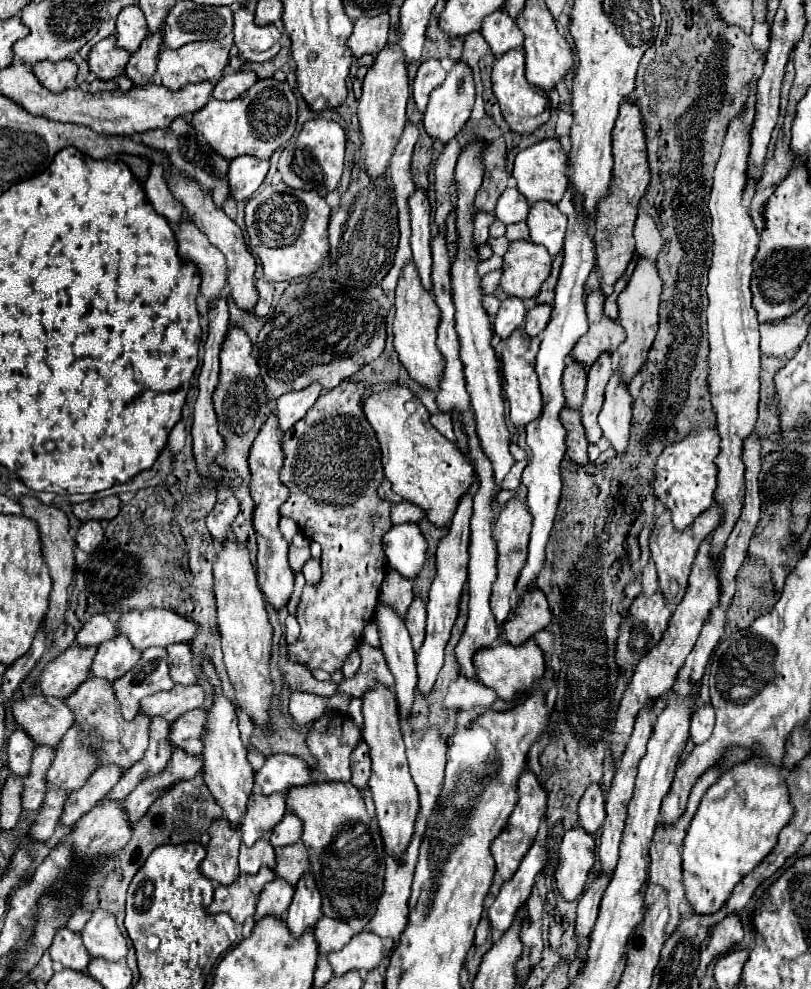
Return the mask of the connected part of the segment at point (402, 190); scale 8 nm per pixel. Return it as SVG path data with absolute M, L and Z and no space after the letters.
M408 121L406 129L400 137L400 143L396 145L396 151L390 161L390 179L394 187L394 197L398 208L398 225L400 231L400 245L394 260L393 267L382 281L382 289L388 293L396 287L400 271L406 263L412 261L412 251L410 251L410 215L408 215L408 193L416 189L412 171L410 171L410 159L414 145L418 141L420 133L418 127Z

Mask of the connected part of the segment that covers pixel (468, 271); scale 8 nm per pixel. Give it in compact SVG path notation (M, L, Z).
M472 143L472 147L464 147L456 171L456 257L452 261L452 295L456 305L456 333L460 339L460 357L464 363L464 375L466 375L466 389L470 393L470 403L474 411L476 431L482 445L482 451L492 461L494 467L494 481L496 481L496 493L502 491L502 481L510 473L514 465L514 457L510 455L510 433L506 425L506 413L504 413L504 393L502 393L502 371L500 371L500 359L494 353L492 347L492 319L486 313L482 299L482 287L480 287L480 275L478 275L478 245L474 241L474 213L472 207L476 191L480 189L480 183L484 181L484 167L480 167L480 147Z

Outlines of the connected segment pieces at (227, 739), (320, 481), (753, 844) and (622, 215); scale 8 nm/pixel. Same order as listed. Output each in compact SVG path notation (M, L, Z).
M212 663L204 665L204 673L210 677L210 683L216 689L216 699L214 699L214 707L208 711L208 723L206 723L206 737L204 737L204 781L212 793L212 797L216 799L216 803L222 807L226 819L238 827L242 823L246 805L248 805L248 797L252 793L252 785L254 785L254 769L248 761L248 749L240 739L240 731L238 731L238 719L236 719L236 707L234 703L222 695L222 687L220 687L220 679L214 671Z
M344 381L310 407L308 415L294 423L284 433L284 469L280 479L290 489L288 501L280 507L282 517L290 517L298 523L300 531L322 547L322 579L314 587L304 587L296 619L300 623L300 637L294 645L288 645L290 661L302 663L308 669L324 669L328 673L342 667L346 657L356 649L362 639L366 621L374 617L380 585L386 577L386 555L382 537L390 531L390 503L380 499L376 489L384 481L380 447L374 429L362 413L362 393L366 383Z
M756 757L724 771L704 793L682 847L686 899L696 913L716 913L734 885L776 847L778 833L792 819L792 803L788 803L784 779L782 767Z
M628 99L620 105L620 115L616 119L616 127L612 131L612 151L614 151L614 181L612 193L600 201L598 215L596 215L596 265L602 271L602 283L614 285L626 271L628 263L634 257L634 225L638 215L638 203L646 193L650 183L650 167L648 167L648 153L646 153L646 135L644 135L644 119L640 109Z

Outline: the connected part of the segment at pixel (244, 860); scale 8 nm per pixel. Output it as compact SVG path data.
M260 839L252 847L246 847L242 843L240 845L240 859L238 859L238 863L240 863L240 871L242 873L250 873L250 875L254 875L262 865L266 865L270 869L276 869L274 847L266 839Z

